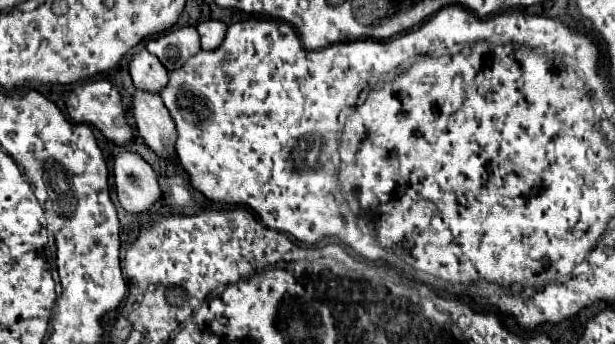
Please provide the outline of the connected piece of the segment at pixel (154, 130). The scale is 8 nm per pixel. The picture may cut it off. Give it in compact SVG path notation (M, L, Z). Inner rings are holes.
M136 91L134 101L134 119L142 141L160 157L176 157L176 127L170 117L170 111L164 107L160 95Z

